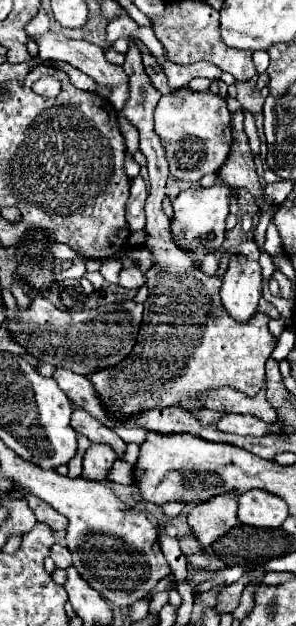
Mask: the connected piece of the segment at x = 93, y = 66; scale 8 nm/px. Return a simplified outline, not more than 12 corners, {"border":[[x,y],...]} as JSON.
{"border":[[33,36],[41,60],[63,60],[111,90],[121,110],[129,84],[121,66],[87,40]]}

